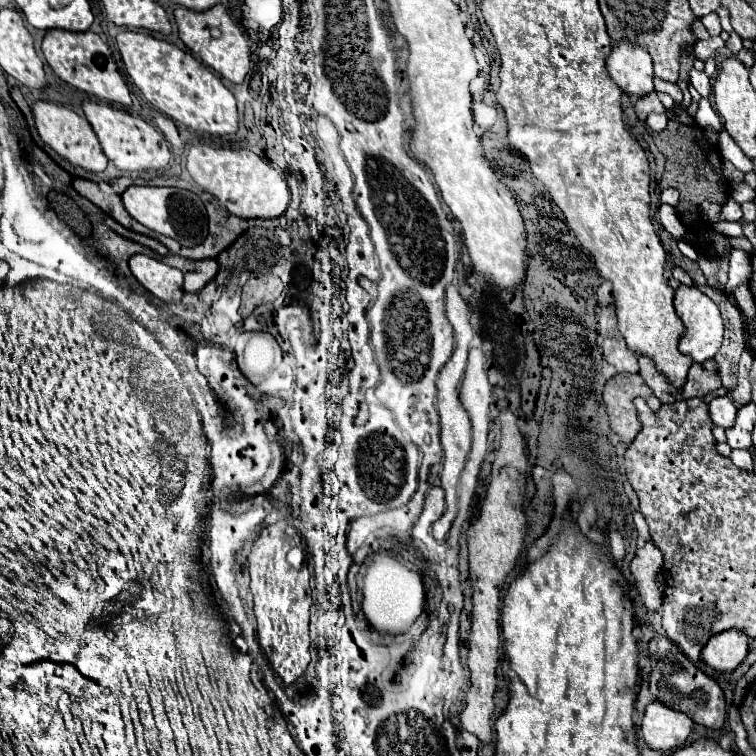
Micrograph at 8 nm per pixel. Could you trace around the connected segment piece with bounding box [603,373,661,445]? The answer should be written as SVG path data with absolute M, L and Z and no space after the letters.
M619 373L605 383L603 401L607 405L609 423L625 445L629 445L641 431L641 423L637 419L637 409L633 403L635 397L643 397L647 403L661 403L639 373Z

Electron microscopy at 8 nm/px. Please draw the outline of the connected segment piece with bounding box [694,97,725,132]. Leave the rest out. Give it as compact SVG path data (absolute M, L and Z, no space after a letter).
M701 97L700 102L698 103L698 111L694 117L694 120L701 127L710 125L718 132L725 130L725 127L722 126L720 122L720 117L716 115L710 102L703 97Z

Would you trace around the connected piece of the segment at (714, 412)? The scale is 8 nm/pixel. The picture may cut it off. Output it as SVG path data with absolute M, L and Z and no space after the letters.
M715 397L709 403L709 415L711 415L713 425L719 425L719 427L729 429L735 423L737 407L731 403L729 397Z

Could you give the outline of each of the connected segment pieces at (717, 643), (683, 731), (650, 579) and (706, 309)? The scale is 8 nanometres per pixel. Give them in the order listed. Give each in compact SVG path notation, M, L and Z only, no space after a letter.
M727 629L709 639L703 649L703 661L721 673L737 669L749 651L749 637L739 629Z
M653 701L647 705L641 733L651 749L671 751L685 745L687 737L693 731L693 721L669 707L665 707L659 701Z
M647 541L641 549L637 549L631 561L631 573L637 581L637 591L647 609L655 611L663 603L663 593L655 585L655 573L663 565L663 553L655 545L655 541Z
M679 285L675 291L673 303L675 303L677 317L687 327L687 333L679 341L679 351L691 355L693 361L697 361L697 363L703 363L705 359L715 357L715 353L719 351L719 347L723 343L723 319L721 319L719 307L703 291L699 291L695 285L691 285L691 287Z

